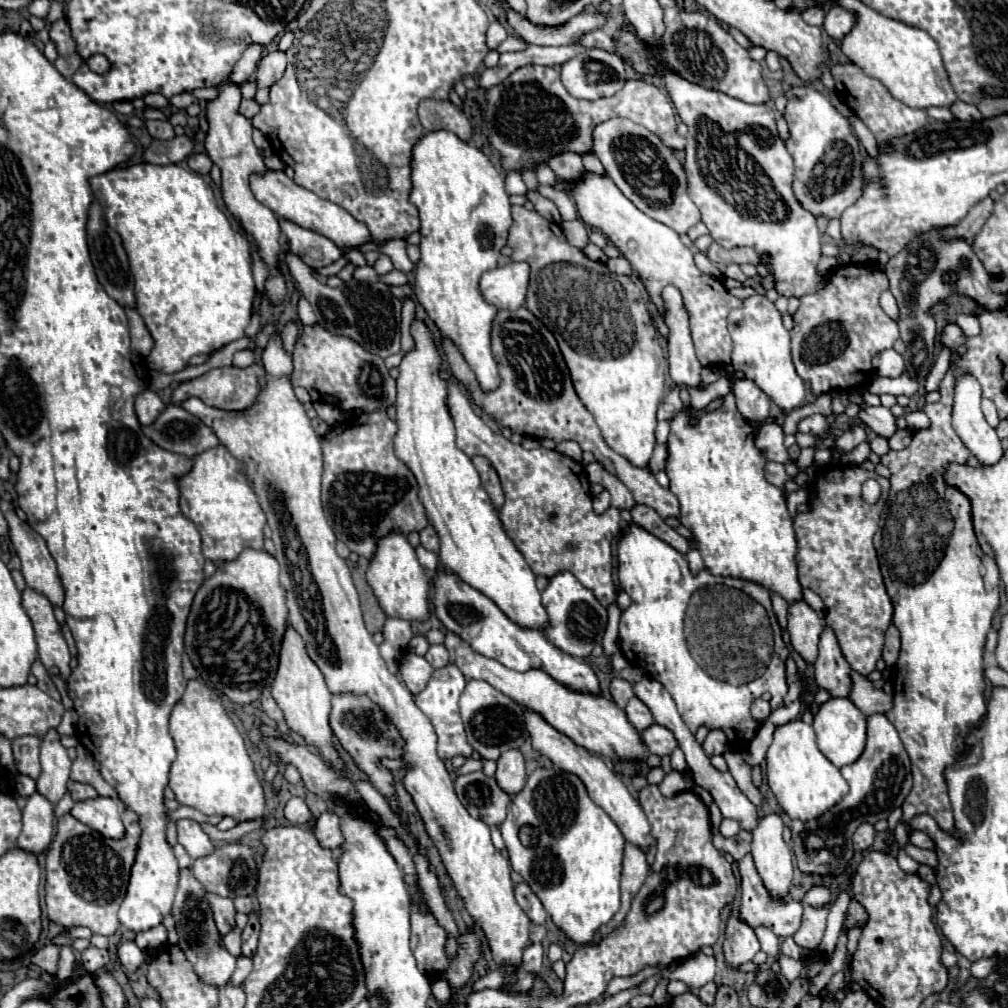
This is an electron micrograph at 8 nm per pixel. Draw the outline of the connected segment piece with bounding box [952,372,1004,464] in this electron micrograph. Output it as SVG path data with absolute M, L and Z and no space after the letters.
M964 372L956 378L954 388L954 412L952 412L952 428L960 436L960 440L966 444L966 448L978 458L980 464L996 464L1002 457L1003 448L1000 446L1000 438L996 436L996 430L984 420L984 414L980 410L980 398L982 398L982 386L980 382Z

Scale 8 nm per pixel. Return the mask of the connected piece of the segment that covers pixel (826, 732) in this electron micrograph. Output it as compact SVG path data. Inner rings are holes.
M830 698L828 702L824 702L814 714L812 726L816 732L816 744L820 752L836 768L852 764L862 754L864 744L866 744L866 716L848 698Z

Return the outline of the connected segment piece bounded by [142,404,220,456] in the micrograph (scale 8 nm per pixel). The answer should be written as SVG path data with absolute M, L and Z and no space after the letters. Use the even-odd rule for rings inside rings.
M170 404L154 420L152 426L142 430L160 448L184 456L196 456L220 444L208 426L204 426L196 416L188 414L186 410L174 404Z

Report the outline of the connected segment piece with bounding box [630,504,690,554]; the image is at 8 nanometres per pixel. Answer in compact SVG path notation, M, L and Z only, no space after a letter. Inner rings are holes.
M634 504L634 506L632 506L632 510L630 510L630 514L632 514L634 524L642 526L642 528L644 528L644 530L648 530L650 534L654 534L656 538L660 538L660 540L668 542L668 544L670 544L672 548L676 548L678 552L686 554L686 552L690 550L688 540L686 540L686 538L682 538L674 528L666 526L666 524L664 524L664 520L658 516L658 512L656 512L656 510L652 510L650 506Z

